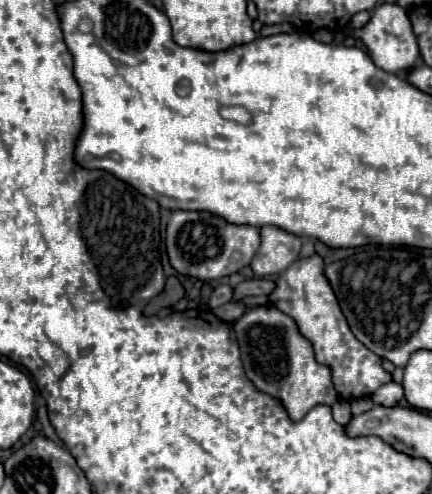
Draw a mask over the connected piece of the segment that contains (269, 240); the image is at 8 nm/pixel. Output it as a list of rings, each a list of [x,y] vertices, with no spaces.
[[[276,226],[260,228],[260,248],[252,260],[256,276],[276,276],[300,256],[300,238]]]

